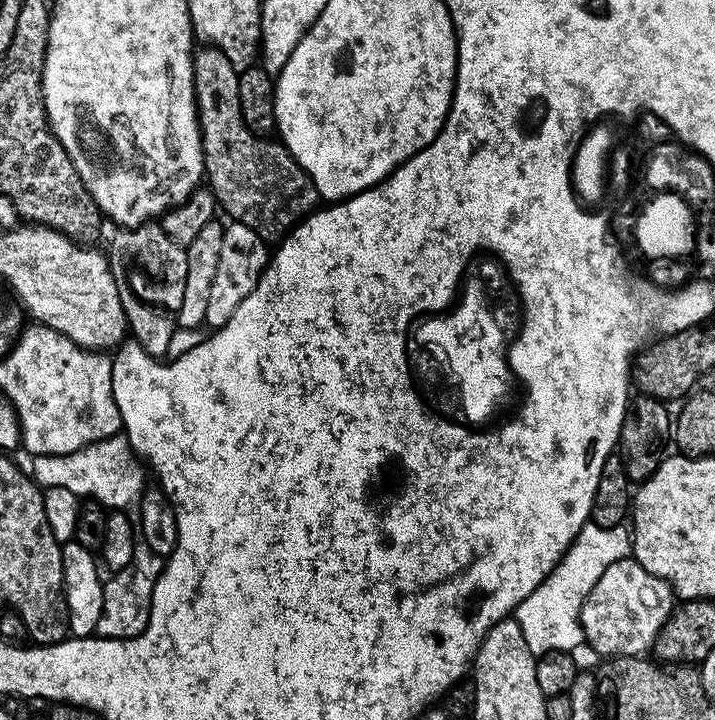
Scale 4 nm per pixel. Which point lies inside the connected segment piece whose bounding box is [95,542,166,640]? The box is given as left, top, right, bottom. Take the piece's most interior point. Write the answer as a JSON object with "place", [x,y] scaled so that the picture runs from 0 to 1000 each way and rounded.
{"place":[178,835]}

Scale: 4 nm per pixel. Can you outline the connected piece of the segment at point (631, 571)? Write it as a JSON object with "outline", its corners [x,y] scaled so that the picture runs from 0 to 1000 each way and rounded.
{"outline":[[[888,775],[859,781],[859,786],[852,786],[848,797],[836,803],[836,810],[831,814],[831,819],[825,819],[814,842],[811,863],[821,899],[828,899],[839,914],[901,911],[905,900],[908,904],[916,896],[917,883],[940,854],[943,849],[940,833],[943,835],[943,824],[937,813],[926,803],[908,797]]]}

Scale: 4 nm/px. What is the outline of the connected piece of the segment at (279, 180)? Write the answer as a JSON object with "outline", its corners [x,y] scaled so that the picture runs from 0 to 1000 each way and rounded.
{"outline":[[[298,64],[285,65],[288,67],[273,68],[269,90],[274,121],[274,161],[280,165],[280,196],[285,204],[285,238],[290,254],[294,257],[294,265],[302,272],[303,285],[312,293],[313,289],[319,293],[324,308],[350,314],[350,319],[359,322],[371,336],[379,335],[380,322],[389,321],[390,317],[407,318],[443,288],[443,264],[435,247],[403,215],[396,199],[385,193],[375,194],[380,192],[365,192],[341,172],[338,147],[333,136],[336,100],[322,89],[306,68]]]}

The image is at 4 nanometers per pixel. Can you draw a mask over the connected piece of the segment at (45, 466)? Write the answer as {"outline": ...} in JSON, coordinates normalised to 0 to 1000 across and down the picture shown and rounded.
{"outline":[[[172,603],[157,606],[152,611],[141,611],[137,617],[127,617],[124,622],[102,628],[99,633],[48,633],[43,635],[42,643],[43,660],[57,679],[91,676],[92,681],[106,683],[106,656],[129,656],[123,661],[123,678],[134,683],[133,693],[141,701],[151,703],[151,699],[157,699],[158,707],[172,708],[186,719],[196,715],[199,678],[190,674],[189,656],[199,644],[190,629],[179,621],[179,607]]]}

